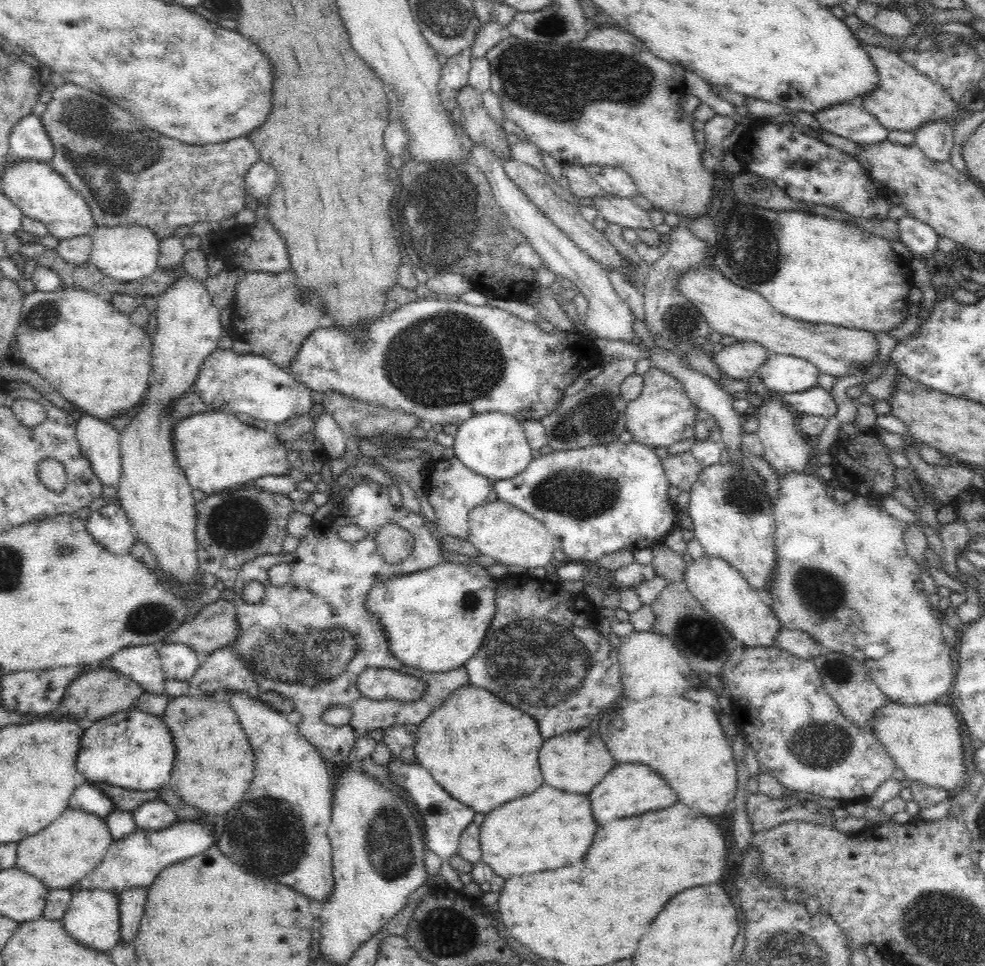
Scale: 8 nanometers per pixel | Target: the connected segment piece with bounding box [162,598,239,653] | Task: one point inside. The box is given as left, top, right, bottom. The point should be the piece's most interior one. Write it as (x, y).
(215, 626)

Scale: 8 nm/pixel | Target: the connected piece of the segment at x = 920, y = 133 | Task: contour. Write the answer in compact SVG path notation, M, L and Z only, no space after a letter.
M949 118L928 120L914 132L914 143L928 158L946 162L954 146L953 125Z

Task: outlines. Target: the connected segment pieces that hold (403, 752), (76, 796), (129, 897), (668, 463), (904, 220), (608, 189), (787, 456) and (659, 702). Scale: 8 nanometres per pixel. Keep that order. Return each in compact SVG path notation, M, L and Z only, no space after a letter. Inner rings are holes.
M394 724L382 729L384 734L381 742L389 749L392 758L410 764L417 763L414 754L416 728L414 725Z
M84 783L72 791L68 798L68 809L84 811L102 817L114 810L114 805L107 797L105 789Z
M146 887L130 889L119 894L120 940L132 943L138 934L146 902Z
M690 451L668 455L666 458L660 458L662 470L666 473L670 486L676 486L681 490L689 490L694 484L696 476L704 467L692 456Z
M910 214L897 220L900 235L898 241L903 243L914 254L913 259L922 259L937 249L939 235L926 223L910 216Z
M587 165L585 171L600 185L602 191L611 195L612 198L630 200L636 194L637 186L621 168Z
M774 394L765 398L764 406L752 408L751 415L760 418L757 433L764 447L763 458L773 468L778 480L790 473L801 473L810 471L810 456L812 449L808 447L807 437L803 436L796 423L797 416L786 404L774 398Z
M652 696L652 698L646 698L646 700L642 700L642 702L628 702L628 700L624 698L624 702L628 704L628 708L626 708L626 706L620 708L620 710L616 708L616 712L614 712L616 718L614 718L614 720L610 718L610 714L607 714L607 712L604 715L600 715L602 717L599 723L600 739L606 744L608 751L610 751L610 755L612 755L612 759L614 759L614 764L621 765L636 762L646 764L646 766L650 766L652 770L656 770L656 772L670 784L670 788L674 790L674 794L678 796L678 800L680 800L682 804L686 804L686 806L690 806L690 808L698 808L702 814L706 814L709 817L724 813L727 810L727 804L731 800L734 800L736 794L737 772L734 754L732 753L732 744L726 742L726 736L724 736L724 732L722 732L722 728L720 728L720 722L718 722L718 716L714 714L714 710L712 710L710 706L704 706L704 704L690 702L690 700L682 698L682 696L670 696L670 698L656 698L656 696Z

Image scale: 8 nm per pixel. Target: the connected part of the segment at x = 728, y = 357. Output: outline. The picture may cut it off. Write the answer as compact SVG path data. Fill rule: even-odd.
M739 341L737 344L726 345L717 353L712 353L714 363L719 369L718 375L734 381L748 381L766 360L770 351L752 341Z

